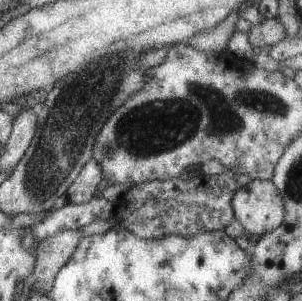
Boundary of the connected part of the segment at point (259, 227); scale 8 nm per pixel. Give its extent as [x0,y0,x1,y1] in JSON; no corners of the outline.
[230,180,284,237]

